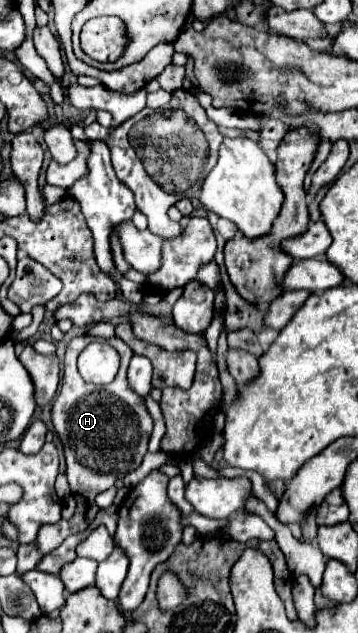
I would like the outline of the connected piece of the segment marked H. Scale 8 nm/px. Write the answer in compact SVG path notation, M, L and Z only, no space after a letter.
M82 335L68 343L64 357L64 381L52 407L52 421L60 441L64 443L66 477L70 489L94 491L94 495L98 495L100 491L110 489L116 479L124 479L130 469L140 467L148 449L152 419L146 411L144 399L136 395L128 385L126 369L134 353L120 338L110 339L110 343L120 353L120 371L110 385L92 385L80 377L76 359L80 351L95 340L96 337Z

